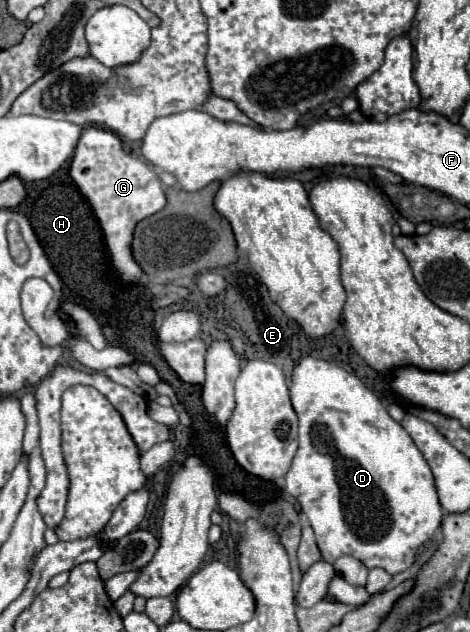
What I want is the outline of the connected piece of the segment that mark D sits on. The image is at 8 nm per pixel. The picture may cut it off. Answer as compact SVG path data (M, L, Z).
M302 357L300 359L300 363L292 371L290 395L292 395L292 405L294 405L296 413L298 413L298 419L300 419L300 429L298 429L298 443L300 443L300 447L298 447L298 451L294 455L290 471L286 473L286 493L292 495L300 503L302 513L308 517L308 521L310 521L314 533L316 533L316 541L318 541L322 559L328 561L328 563L334 563L342 555L352 555L354 559L362 561L368 569L382 567L390 575L396 575L396 573L402 573L402 571L410 569L412 563L414 563L414 555L416 555L418 547L434 537L434 533L440 529L442 517L444 517L444 511L442 511L440 501L438 501L438 491L434 489L434 475L432 475L426 459L422 457L422 453L414 445L412 437L402 429L402 425L398 421L394 421L388 415L384 403L356 375L352 375L352 373L344 371L342 367L332 365L332 363L324 361L324 359L314 359L314 357Z

